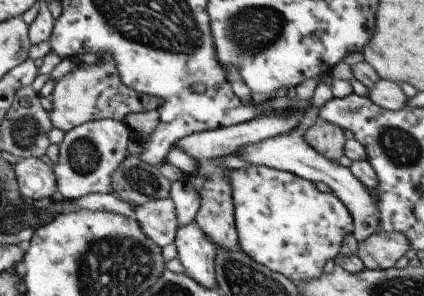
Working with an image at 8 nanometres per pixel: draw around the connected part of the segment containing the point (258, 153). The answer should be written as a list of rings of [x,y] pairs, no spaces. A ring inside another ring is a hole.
[[[319,82],[318,86],[314,88],[314,92],[310,98],[310,106],[304,110],[300,126],[298,126],[294,132],[284,134],[284,136],[276,136],[276,138],[262,140],[262,142],[258,142],[258,144],[242,146],[236,156],[243,161],[249,162],[250,165],[268,166],[269,168],[292,172],[312,183],[324,183],[330,188],[332,194],[342,202],[346,210],[348,210],[348,214],[350,214],[352,222],[354,222],[352,236],[358,243],[362,242],[362,240],[366,240],[368,236],[375,234],[376,230],[378,230],[378,212],[376,212],[376,207],[374,206],[374,197],[368,194],[368,190],[366,190],[358,180],[354,179],[354,176],[350,174],[349,168],[344,168],[344,166],[340,166],[337,162],[332,162],[332,160],[326,160],[324,156],[320,156],[318,152],[304,142],[304,130],[316,122],[320,106],[332,97],[330,87]]]

